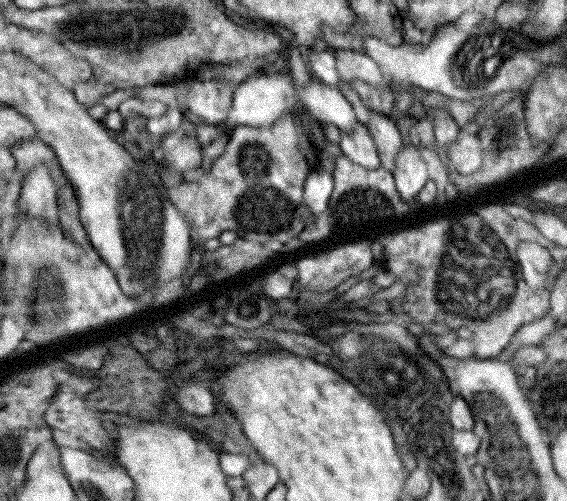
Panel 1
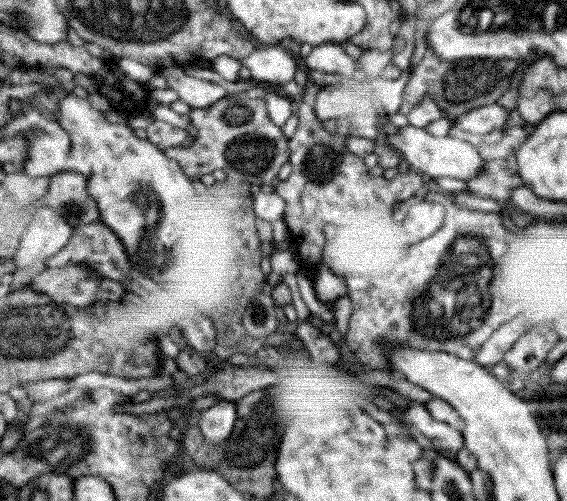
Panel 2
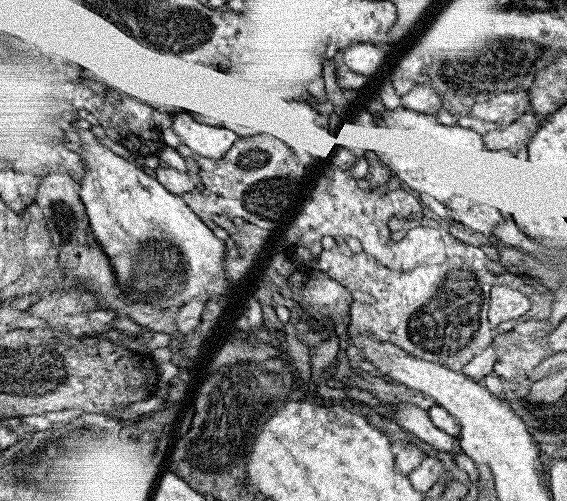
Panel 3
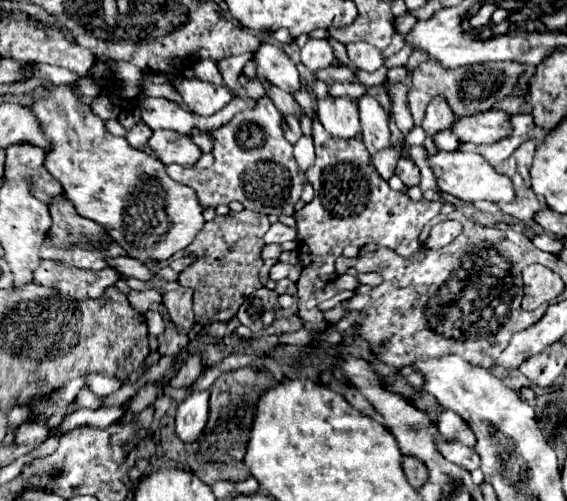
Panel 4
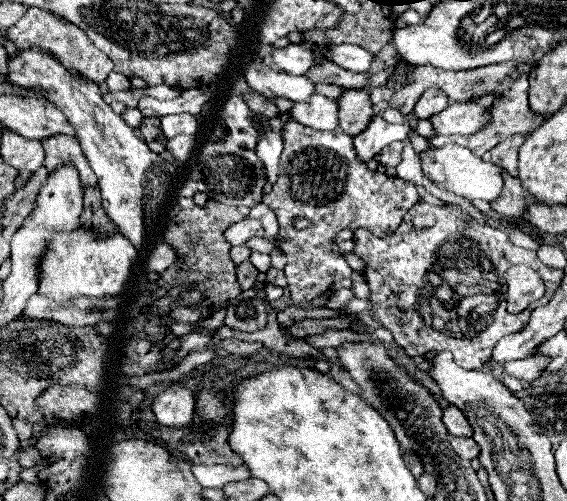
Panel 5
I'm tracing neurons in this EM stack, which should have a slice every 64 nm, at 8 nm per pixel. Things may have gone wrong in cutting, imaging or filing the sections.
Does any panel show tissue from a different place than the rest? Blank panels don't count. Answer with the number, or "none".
none

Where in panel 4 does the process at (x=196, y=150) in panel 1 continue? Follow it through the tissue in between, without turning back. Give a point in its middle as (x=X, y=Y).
(x=173, y=148)

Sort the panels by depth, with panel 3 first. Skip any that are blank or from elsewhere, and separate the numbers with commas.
3, 2, 4, 5, 1

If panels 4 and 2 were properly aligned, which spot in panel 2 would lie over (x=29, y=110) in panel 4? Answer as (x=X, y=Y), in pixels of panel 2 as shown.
(x=36, y=106)

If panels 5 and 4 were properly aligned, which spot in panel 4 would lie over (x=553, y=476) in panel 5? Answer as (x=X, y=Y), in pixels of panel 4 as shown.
(x=556, y=490)

